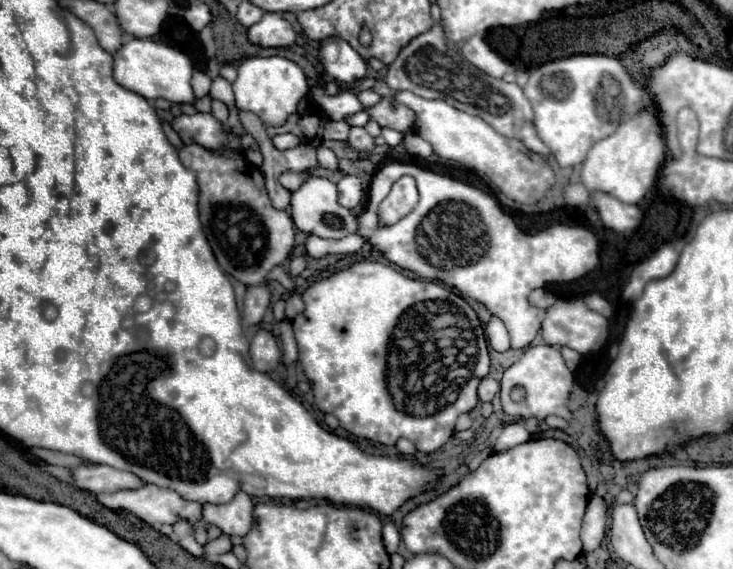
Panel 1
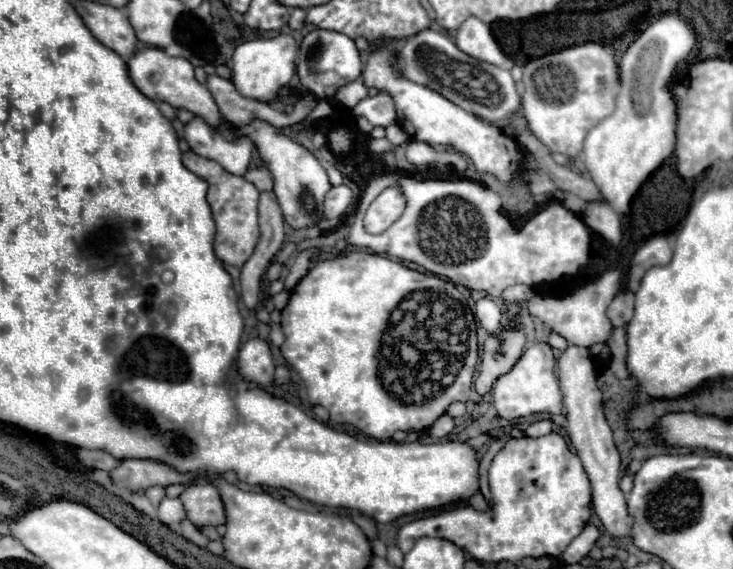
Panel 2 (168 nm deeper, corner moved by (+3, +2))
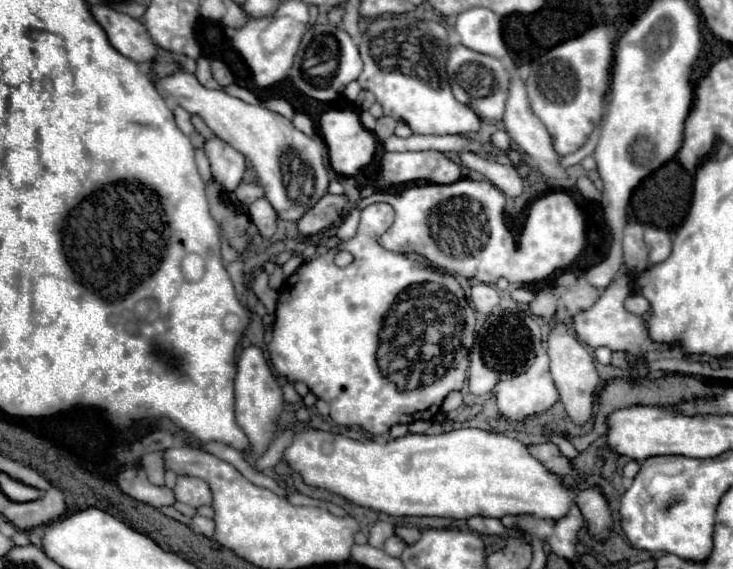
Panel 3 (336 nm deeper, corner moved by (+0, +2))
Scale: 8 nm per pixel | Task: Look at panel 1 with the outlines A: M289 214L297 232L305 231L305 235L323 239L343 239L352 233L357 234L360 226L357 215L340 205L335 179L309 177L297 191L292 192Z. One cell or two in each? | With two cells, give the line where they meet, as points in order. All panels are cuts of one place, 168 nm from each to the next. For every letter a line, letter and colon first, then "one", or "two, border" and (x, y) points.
A: one

